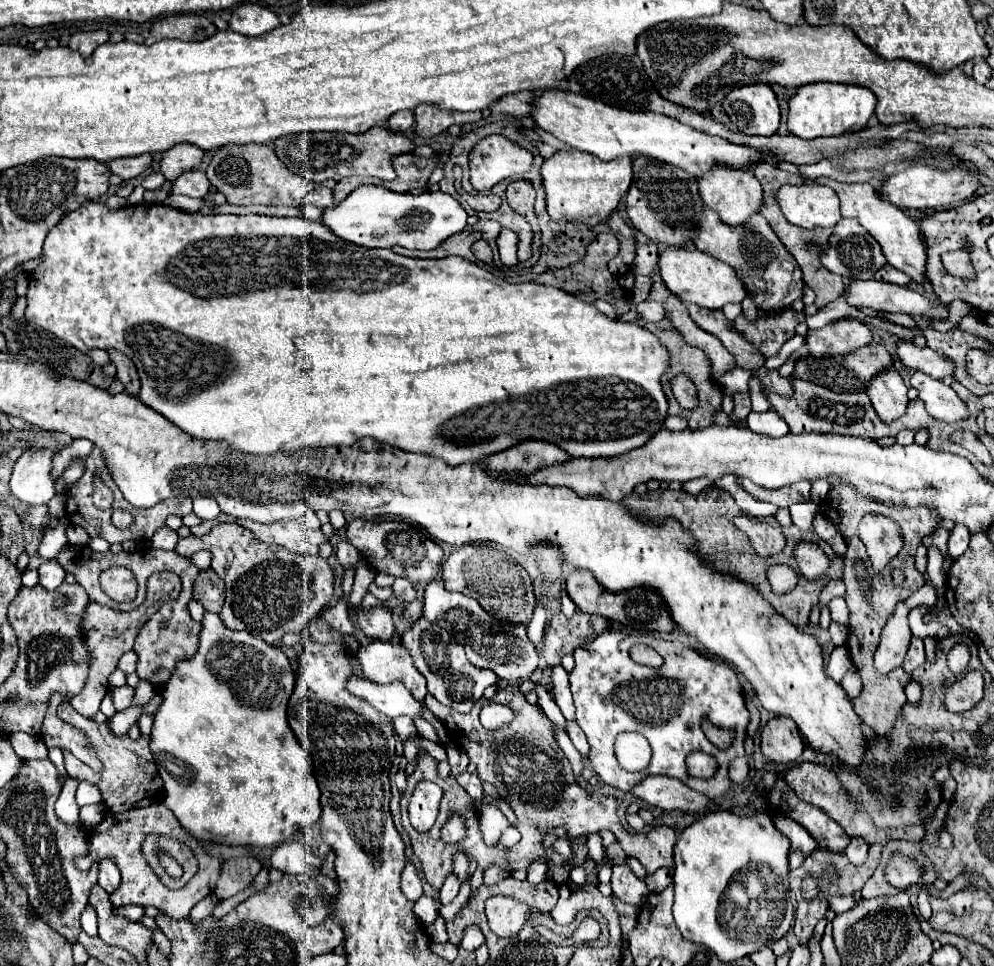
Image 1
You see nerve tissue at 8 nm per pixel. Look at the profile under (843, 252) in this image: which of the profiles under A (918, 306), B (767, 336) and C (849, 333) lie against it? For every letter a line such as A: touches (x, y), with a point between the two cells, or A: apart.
A: touches (861, 279)
B: apart
C: apart

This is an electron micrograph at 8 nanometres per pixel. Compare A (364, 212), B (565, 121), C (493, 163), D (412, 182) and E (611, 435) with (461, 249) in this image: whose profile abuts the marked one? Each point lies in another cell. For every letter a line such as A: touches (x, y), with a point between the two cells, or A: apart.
A: touches (446, 238)
B: apart
C: apart
D: apart
E: touches (444, 256)

